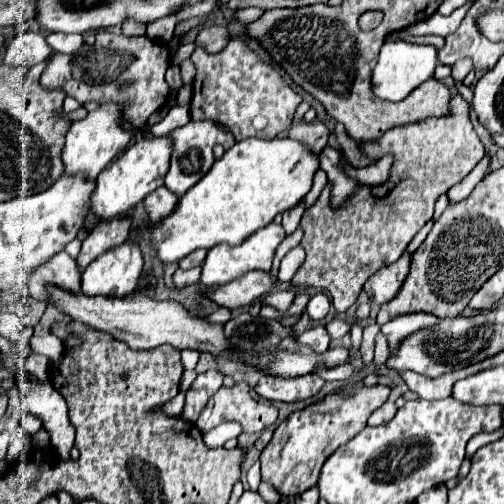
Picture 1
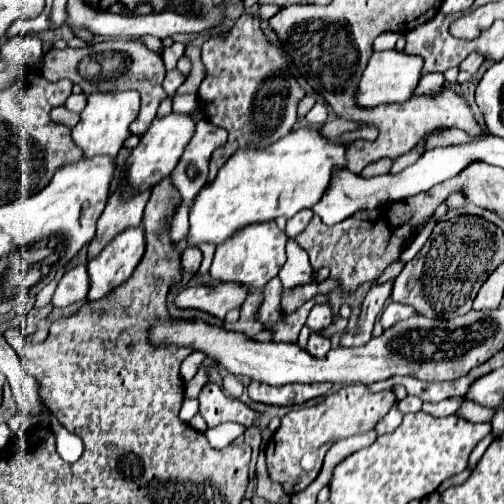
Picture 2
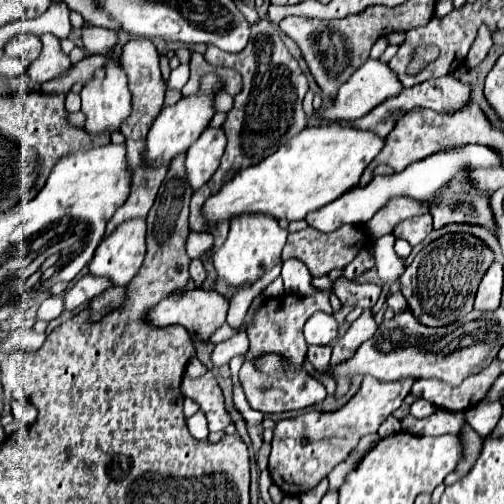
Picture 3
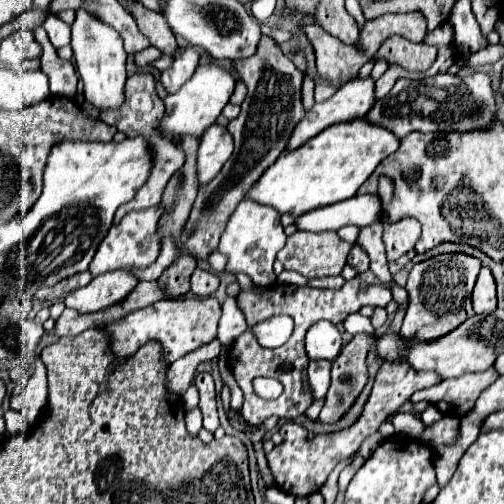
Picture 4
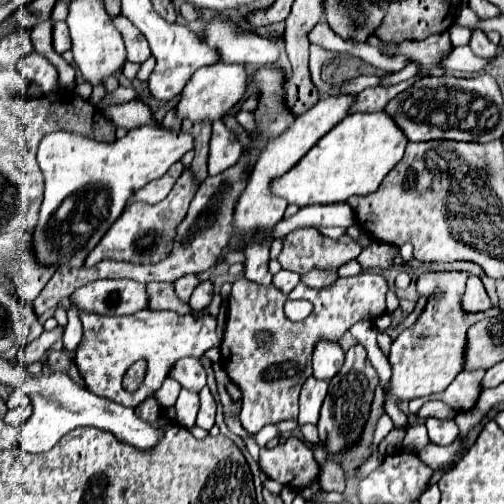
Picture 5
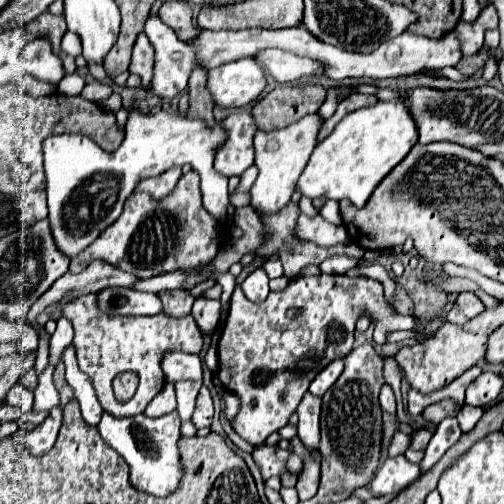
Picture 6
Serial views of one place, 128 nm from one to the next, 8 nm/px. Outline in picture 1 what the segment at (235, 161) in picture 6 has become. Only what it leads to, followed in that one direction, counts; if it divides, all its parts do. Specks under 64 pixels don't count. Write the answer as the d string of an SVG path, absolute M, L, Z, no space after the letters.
M204 120L204 122L188 122L182 128L172 130L168 136L172 136L174 142L174 152L172 152L172 162L170 162L170 170L164 178L164 186L170 192L176 192L178 196L184 196L184 192L188 192L196 182L200 182L206 172L212 168L214 164L214 156L212 156L212 148L216 144L222 144L224 148L230 148L234 144L234 136L232 132L228 132L228 128L212 122L212 120Z

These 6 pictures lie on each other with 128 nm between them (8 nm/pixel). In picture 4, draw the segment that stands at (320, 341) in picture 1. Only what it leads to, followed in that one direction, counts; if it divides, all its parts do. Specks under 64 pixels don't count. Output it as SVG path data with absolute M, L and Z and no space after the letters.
M326 360L310 362L308 364L308 384L314 400L320 400L326 396L328 386L330 386L330 368L331 363Z

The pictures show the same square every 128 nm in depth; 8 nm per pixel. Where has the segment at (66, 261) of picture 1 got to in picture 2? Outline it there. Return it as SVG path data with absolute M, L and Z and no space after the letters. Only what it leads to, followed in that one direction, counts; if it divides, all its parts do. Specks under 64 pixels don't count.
M76 266L68 274L64 274L62 280L58 282L58 288L52 298L52 306L62 308L62 306L70 306L74 302L86 300L88 288L90 288L90 278L88 278L86 268Z

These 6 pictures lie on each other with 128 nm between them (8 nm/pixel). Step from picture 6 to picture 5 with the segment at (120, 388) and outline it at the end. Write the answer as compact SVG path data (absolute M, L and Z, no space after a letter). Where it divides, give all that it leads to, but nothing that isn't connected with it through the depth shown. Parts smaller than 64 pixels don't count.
M144 360L132 364L123 377L122 385L124 390L130 393L135 392L136 388L138 388L138 386L142 384L142 380L144 380L144 372L146 372L146 364L144 364Z

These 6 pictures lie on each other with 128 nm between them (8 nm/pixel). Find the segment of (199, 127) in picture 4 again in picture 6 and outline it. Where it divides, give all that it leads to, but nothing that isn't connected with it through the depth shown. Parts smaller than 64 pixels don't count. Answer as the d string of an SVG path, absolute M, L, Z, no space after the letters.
M240 58L210 70L208 88L220 108L240 108L258 100L268 80L254 58Z

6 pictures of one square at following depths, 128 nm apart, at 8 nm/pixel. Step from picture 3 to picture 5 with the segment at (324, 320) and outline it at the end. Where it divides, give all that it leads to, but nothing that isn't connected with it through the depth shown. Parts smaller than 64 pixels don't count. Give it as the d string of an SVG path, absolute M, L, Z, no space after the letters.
M316 344L316 352L312 358L314 378L330 382L344 364L344 352L340 344Z

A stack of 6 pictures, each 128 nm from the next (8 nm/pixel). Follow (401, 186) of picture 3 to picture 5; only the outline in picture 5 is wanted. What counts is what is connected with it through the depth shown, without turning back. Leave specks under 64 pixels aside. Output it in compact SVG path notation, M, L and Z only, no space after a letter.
M316 204L316 206L308 206L308 208L300 208L298 214L294 214L292 218L284 218L276 224L276 228L272 228L270 236L272 240L282 238L284 234L300 228L300 226L342 226L342 228L350 228L352 224L352 210L350 206L344 204Z

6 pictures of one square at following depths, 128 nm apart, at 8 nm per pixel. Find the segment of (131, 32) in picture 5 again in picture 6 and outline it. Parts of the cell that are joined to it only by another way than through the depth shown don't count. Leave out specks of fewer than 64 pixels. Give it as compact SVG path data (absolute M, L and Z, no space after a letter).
M144 32L138 36L132 52L132 64L130 72L138 74L142 78L142 88L148 90L152 86L152 70L154 70L154 48L150 40L144 36Z

